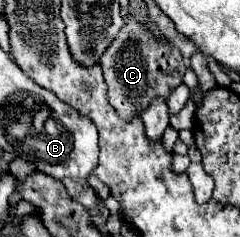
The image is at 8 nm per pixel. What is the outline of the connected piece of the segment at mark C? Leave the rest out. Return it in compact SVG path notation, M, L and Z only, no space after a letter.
M125 17L123 29L107 47L101 59L101 67L109 87L109 101L125 121L141 115L155 97L169 99L171 91L183 83L183 75L187 71L187 63L179 49L173 49L167 45L167 41L157 39L151 35L151 31L145 31L139 23L131 21L131 17Z

